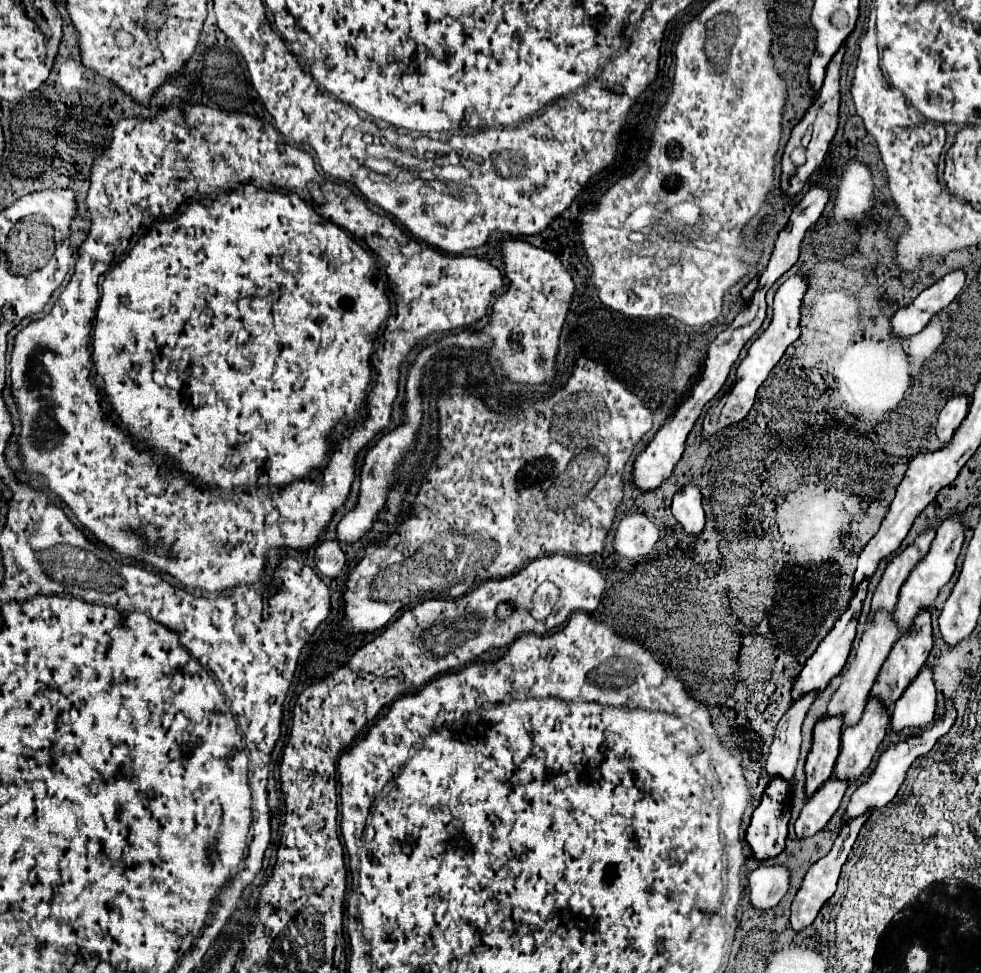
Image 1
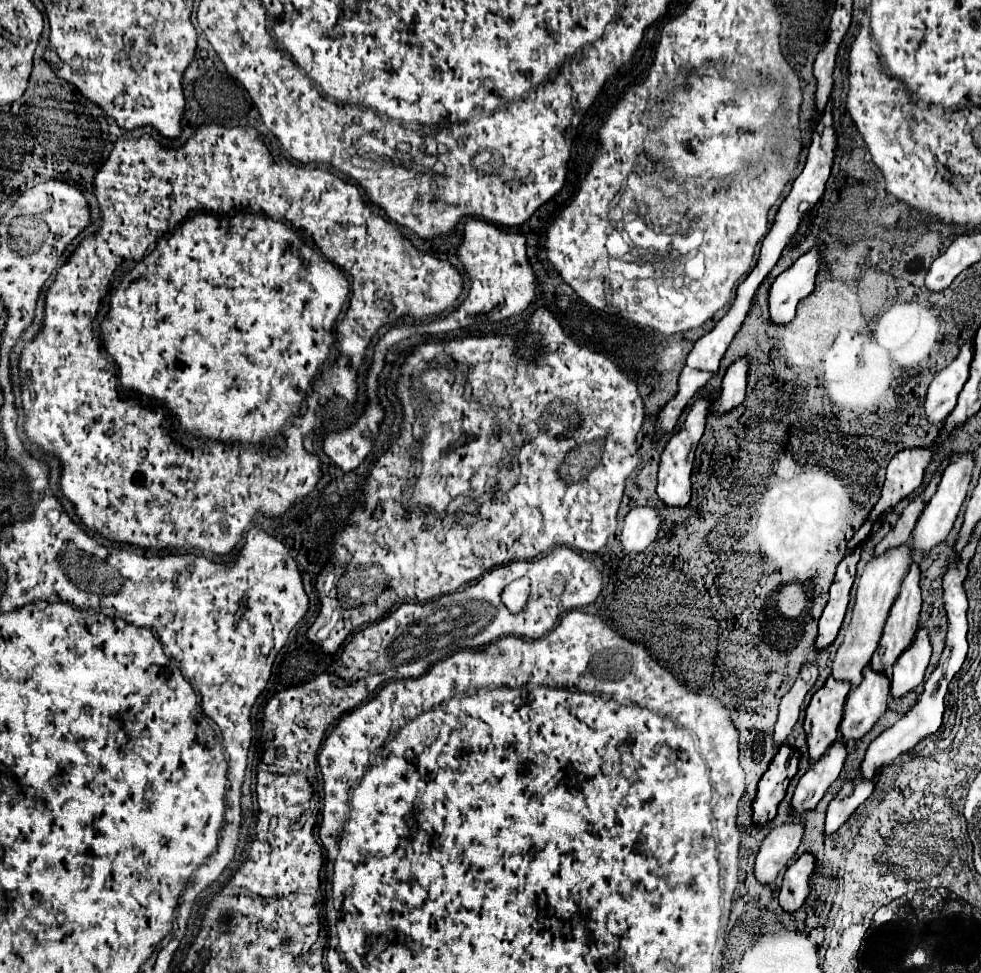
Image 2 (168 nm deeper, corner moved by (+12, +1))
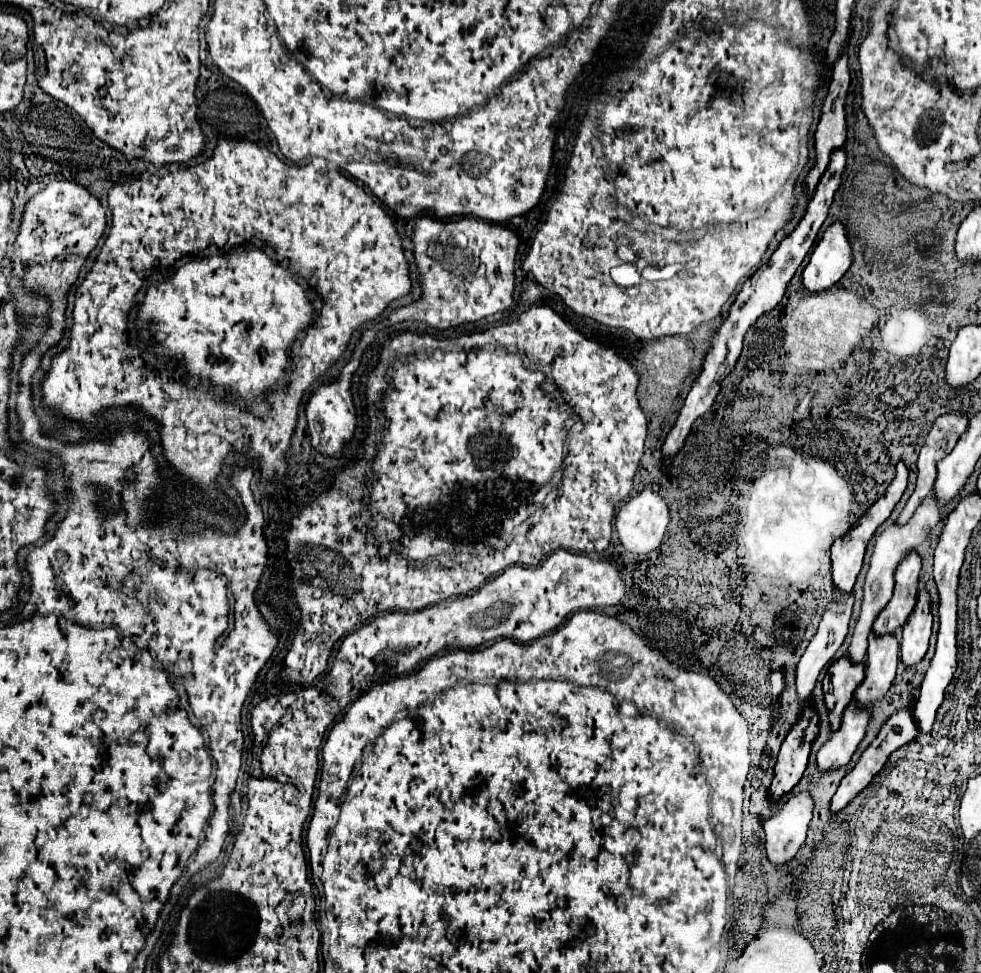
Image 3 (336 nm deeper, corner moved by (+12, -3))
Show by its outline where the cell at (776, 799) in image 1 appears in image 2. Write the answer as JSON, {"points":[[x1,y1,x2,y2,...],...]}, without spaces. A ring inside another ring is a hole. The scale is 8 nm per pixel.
{"points":[[787,744,779,746,769,770,759,780,759,790,753,800,753,820,755,824,767,824,775,818,777,806,783,800,791,778,799,770,799,750]]}

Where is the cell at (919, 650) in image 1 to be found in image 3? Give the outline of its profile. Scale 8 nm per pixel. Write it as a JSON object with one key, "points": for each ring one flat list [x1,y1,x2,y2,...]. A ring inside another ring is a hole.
{"points":[[911,552,895,572,895,592,885,610,877,616,873,632,877,636,895,634,911,616,917,604,917,578,921,570,921,558,917,552]]}

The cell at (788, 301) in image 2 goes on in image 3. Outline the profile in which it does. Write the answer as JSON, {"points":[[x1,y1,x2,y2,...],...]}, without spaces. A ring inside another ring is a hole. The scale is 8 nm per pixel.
{"points":[[841,222,831,224,817,248,811,254,809,264,803,270,803,288,809,292,823,292,831,288,835,282,851,266,851,246,847,242,847,232]]}

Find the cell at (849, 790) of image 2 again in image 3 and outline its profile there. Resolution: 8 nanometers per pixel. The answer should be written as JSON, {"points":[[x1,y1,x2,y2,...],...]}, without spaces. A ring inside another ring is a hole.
{"points":[[897,712,897,714,893,714,893,716,887,720,887,724,881,728,881,732,877,734,877,738,871,742,871,746,861,754,861,760,857,762,857,766,841,780,837,792,835,792,833,800,831,800,831,808,829,808,829,810,831,810,833,814,841,812,865,786,869,786,869,782,871,782,871,780,877,776,877,772,885,766,885,762,889,760,889,756,891,756,897,748,901,748,901,746,905,746,907,742,911,742,915,736,917,736,917,726,915,726,915,720,911,718,911,712]]}

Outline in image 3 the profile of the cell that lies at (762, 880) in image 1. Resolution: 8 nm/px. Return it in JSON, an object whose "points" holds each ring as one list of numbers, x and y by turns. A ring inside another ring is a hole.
{"points":[[807,792,791,796,783,810,763,822,765,850,773,866,783,866,795,858,805,842,807,826,811,822,813,800]]}

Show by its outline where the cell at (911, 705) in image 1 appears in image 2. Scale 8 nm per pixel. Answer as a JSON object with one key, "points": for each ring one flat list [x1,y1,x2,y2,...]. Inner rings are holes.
{"points":[[919,626,911,646,903,650,903,654,897,658,891,674,891,694,895,698,907,694,913,690,917,684,923,682,925,668,931,658,931,640,929,640,929,630]]}

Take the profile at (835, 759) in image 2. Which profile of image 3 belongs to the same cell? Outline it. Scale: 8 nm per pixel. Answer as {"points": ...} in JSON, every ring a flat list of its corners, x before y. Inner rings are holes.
{"points":[[847,708,843,714,841,728,833,732,829,740,817,752,817,768,821,772,827,772,827,770,835,770,849,764,851,756,855,754,859,742,865,736,867,722,869,722,867,710]]}

